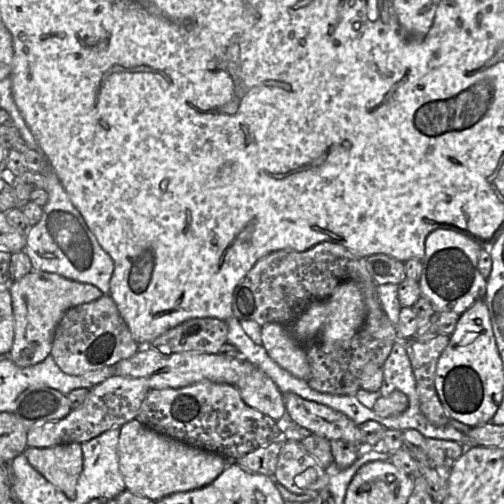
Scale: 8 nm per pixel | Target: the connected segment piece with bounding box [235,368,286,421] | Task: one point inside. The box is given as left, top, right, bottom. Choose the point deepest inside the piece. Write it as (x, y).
(258, 390)

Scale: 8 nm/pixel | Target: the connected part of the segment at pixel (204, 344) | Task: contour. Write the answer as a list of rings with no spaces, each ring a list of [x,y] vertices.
[[[213,317],[191,318],[155,338],[150,346],[164,353],[203,352],[218,354],[227,342],[228,325]]]

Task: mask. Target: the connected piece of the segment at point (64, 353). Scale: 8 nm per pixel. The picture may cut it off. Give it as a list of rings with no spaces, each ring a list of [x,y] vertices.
[[[109,294],[67,310],[59,321],[51,355],[58,367],[68,375],[83,375],[134,356],[141,345],[133,338],[115,301]]]

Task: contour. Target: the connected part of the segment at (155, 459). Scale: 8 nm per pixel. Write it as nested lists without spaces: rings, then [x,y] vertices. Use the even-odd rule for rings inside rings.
[[[137,418],[120,427],[118,464],[126,490],[153,501],[212,483],[230,462],[221,454],[152,430]]]

